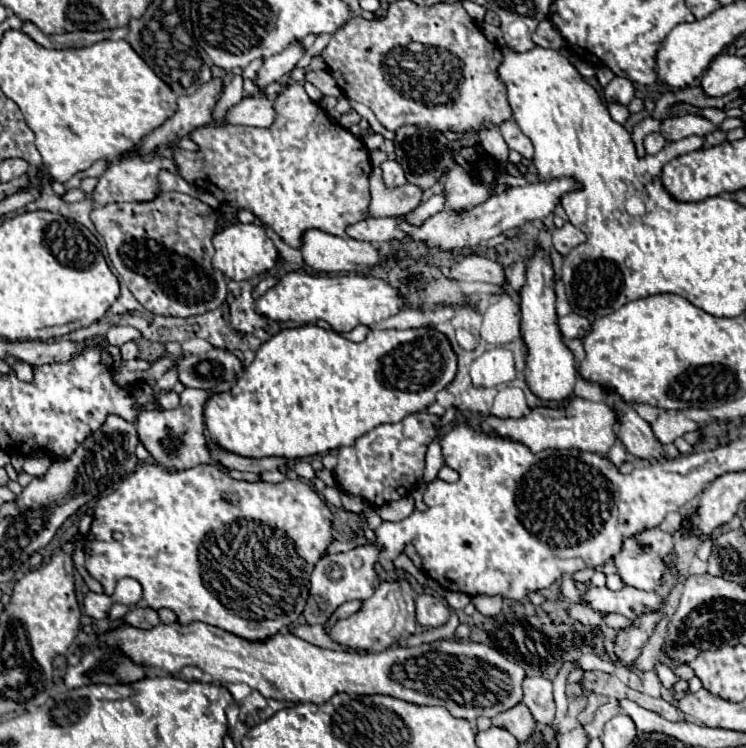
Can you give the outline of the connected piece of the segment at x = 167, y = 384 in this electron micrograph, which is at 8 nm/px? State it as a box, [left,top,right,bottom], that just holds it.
[153,364,177,394]

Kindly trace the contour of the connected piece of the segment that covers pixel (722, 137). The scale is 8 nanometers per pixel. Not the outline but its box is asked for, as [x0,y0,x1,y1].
[703,130,727,148]

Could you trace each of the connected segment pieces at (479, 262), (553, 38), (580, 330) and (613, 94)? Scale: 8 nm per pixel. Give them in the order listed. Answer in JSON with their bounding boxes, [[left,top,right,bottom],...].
[[449,256,505,286],[532,18,565,48],[559,314,591,338],[605,76,635,104]]

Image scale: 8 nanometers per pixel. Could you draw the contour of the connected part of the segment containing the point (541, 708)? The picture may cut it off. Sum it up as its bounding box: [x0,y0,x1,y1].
[523,676,555,724]

